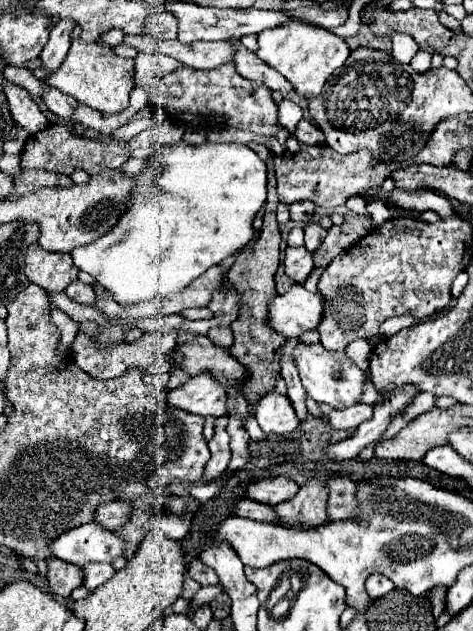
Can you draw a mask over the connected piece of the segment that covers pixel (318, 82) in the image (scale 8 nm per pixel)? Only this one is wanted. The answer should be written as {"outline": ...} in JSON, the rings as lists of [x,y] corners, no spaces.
{"outline":[[[288,19],[280,27],[266,29],[264,33],[258,35],[258,45],[260,45],[258,57],[268,65],[276,67],[276,71],[282,73],[294,85],[296,95],[304,99],[320,95],[326,79],[338,67],[342,67],[350,55],[350,47],[344,39],[340,39],[338,35],[334,35],[324,27],[316,27],[300,19]]]}

